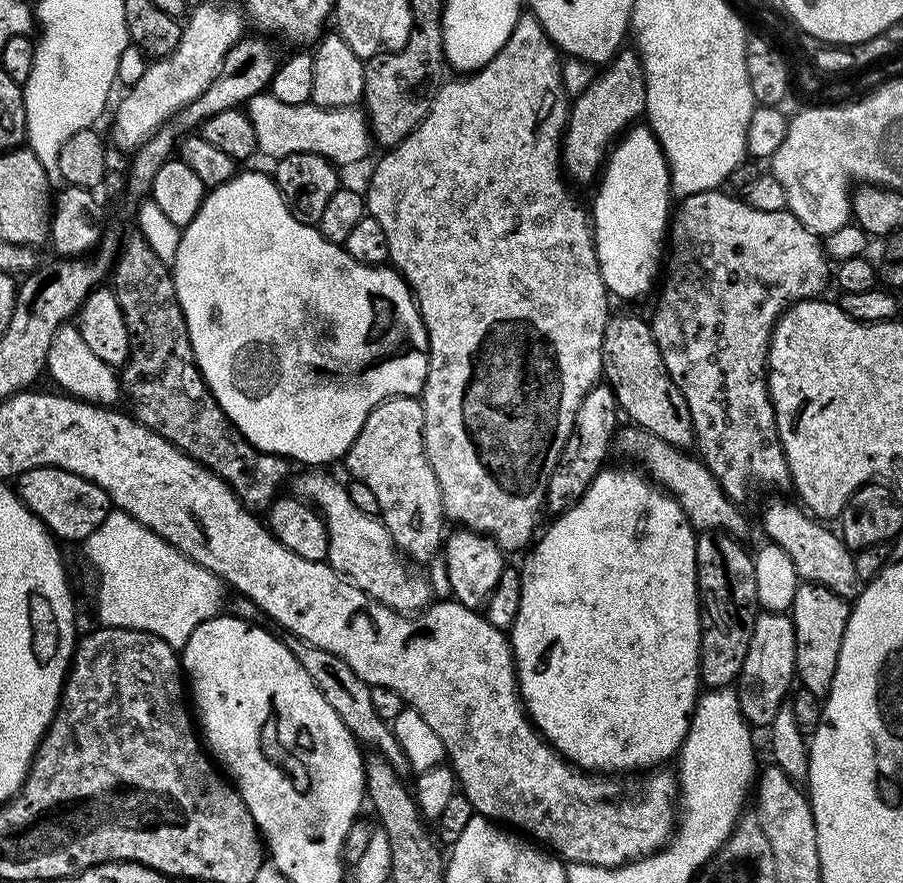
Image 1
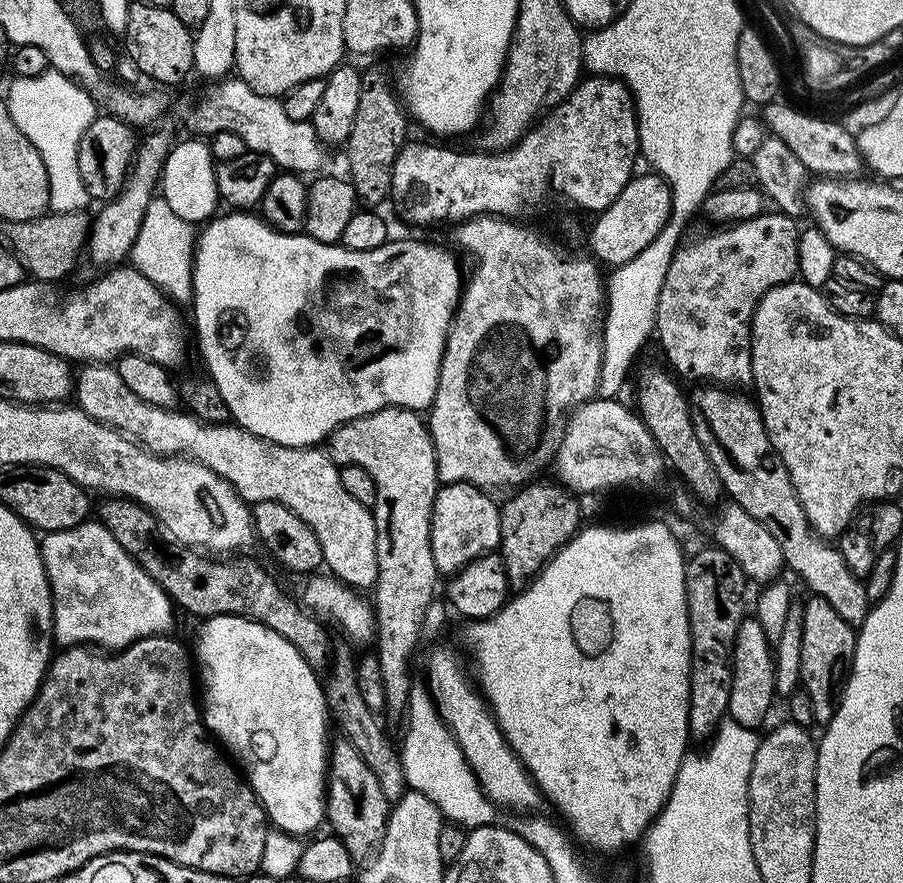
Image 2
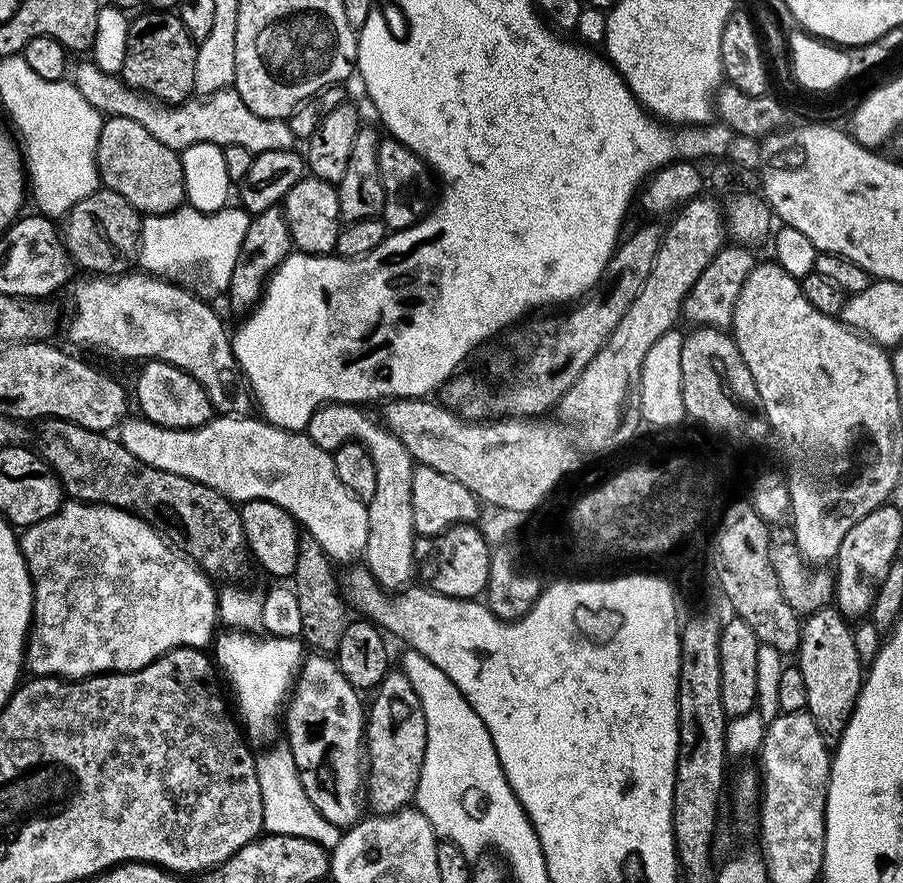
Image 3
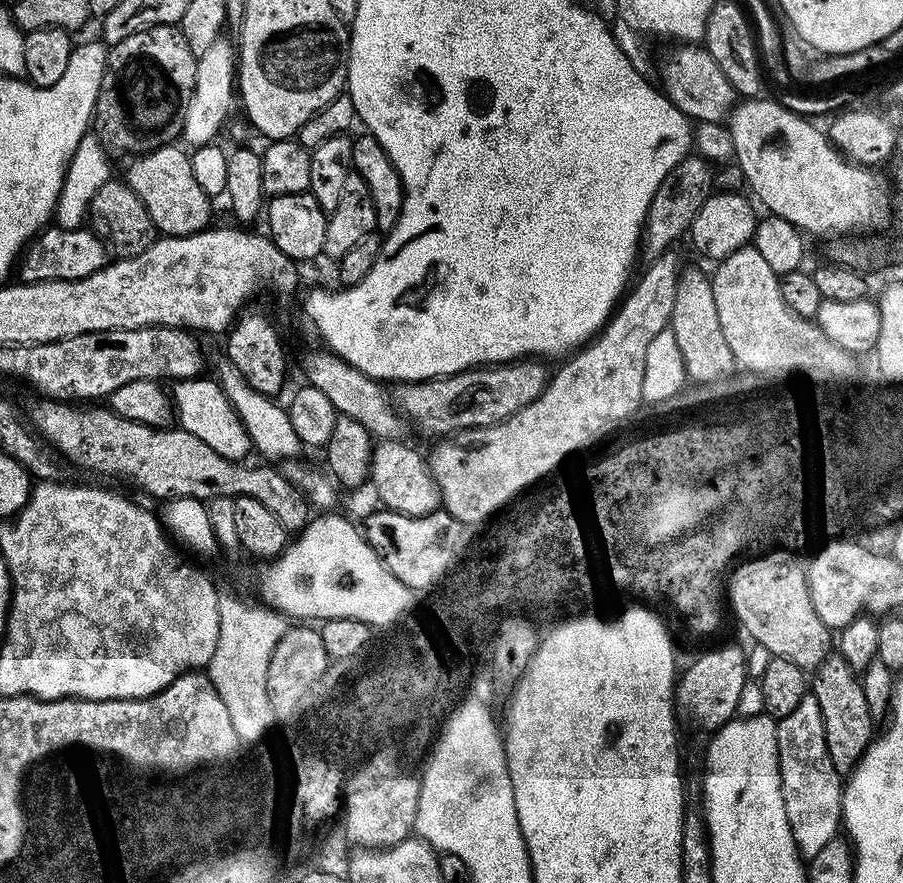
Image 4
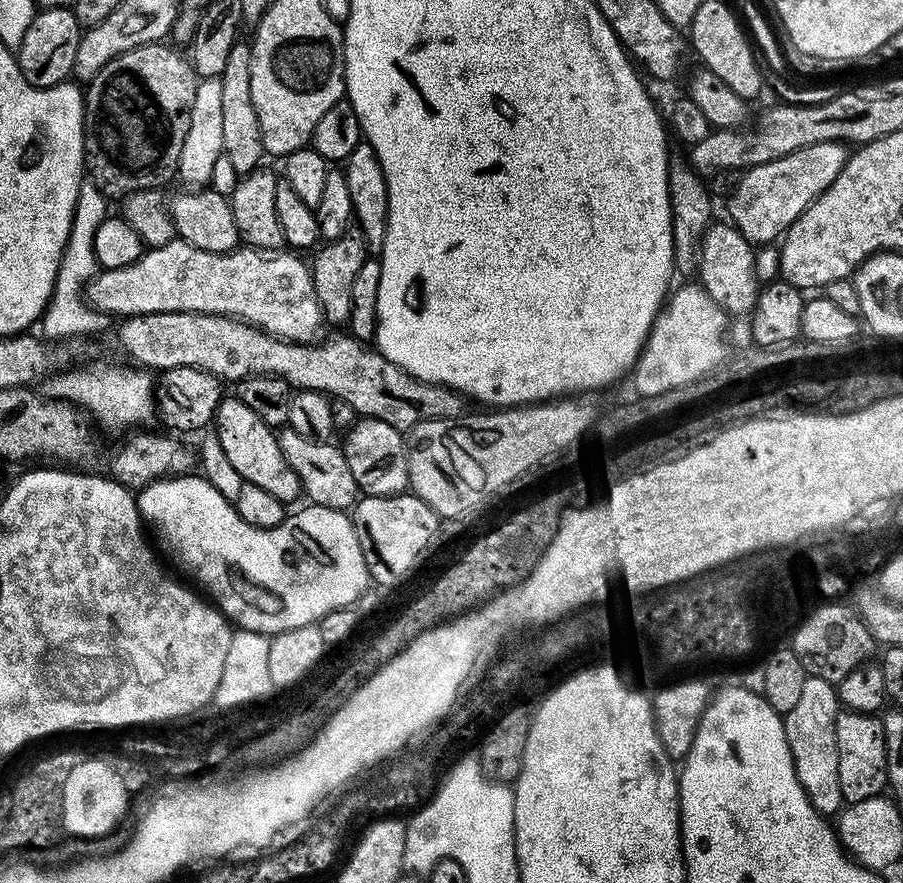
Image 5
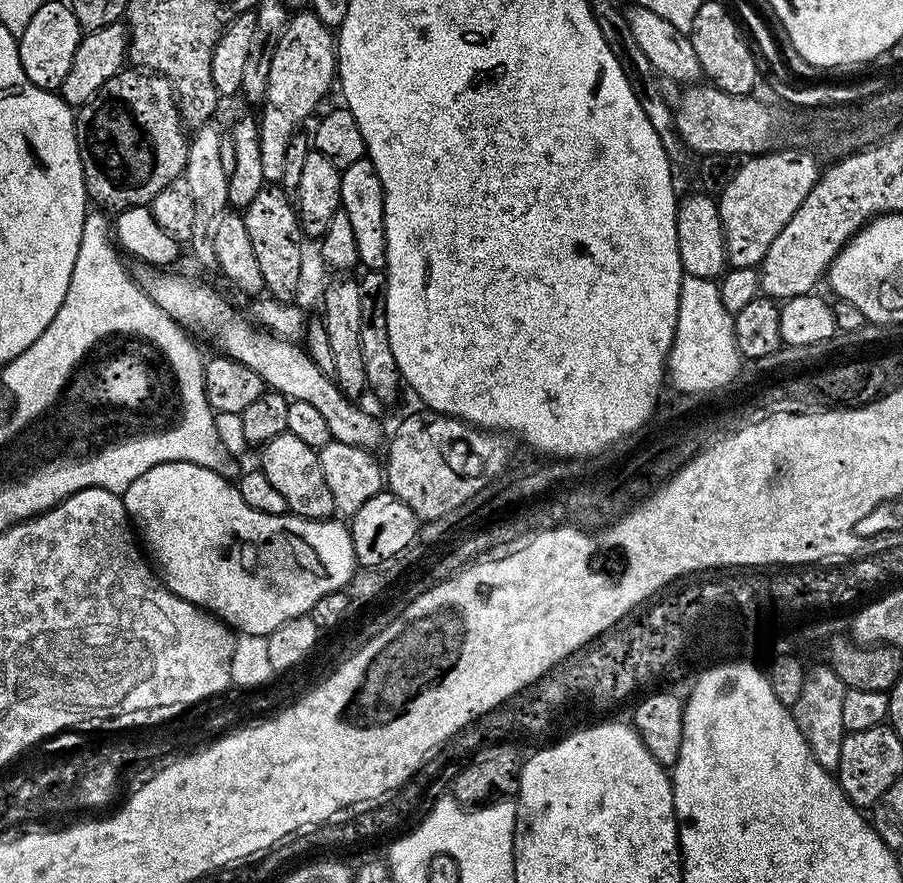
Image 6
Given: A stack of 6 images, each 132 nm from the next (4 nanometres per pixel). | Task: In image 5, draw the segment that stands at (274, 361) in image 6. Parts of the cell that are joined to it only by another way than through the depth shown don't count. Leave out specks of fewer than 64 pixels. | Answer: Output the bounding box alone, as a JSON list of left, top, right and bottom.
[342,419,408,496]

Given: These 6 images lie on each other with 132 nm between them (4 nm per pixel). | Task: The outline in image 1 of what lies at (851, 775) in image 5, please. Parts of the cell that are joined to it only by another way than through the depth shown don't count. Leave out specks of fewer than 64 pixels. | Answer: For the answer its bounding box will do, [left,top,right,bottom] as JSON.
[790,582,849,698]

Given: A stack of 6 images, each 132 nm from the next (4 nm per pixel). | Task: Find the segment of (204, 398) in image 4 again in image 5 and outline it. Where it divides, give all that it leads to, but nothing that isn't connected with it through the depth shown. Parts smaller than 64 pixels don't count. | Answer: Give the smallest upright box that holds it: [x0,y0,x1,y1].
[214,395,301,506]

